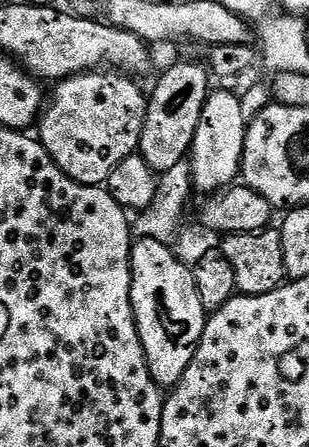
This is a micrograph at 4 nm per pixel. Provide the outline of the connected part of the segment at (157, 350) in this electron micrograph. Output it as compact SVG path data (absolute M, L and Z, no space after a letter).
M151 238L138 239L131 249L131 285L130 301L134 309L138 335L145 351L149 373L160 388L171 389L184 377L185 371L192 362L196 348L199 346L204 327L207 326L208 312L197 292L194 270L179 261L165 241Z

